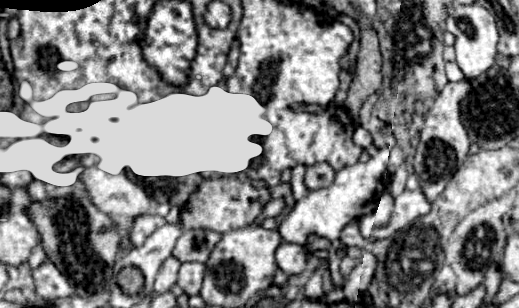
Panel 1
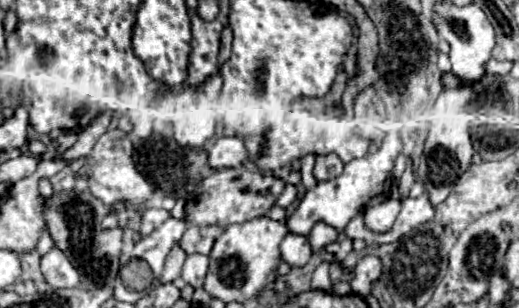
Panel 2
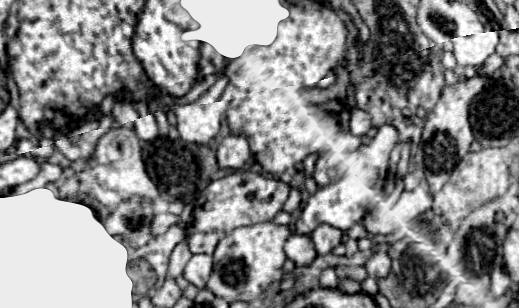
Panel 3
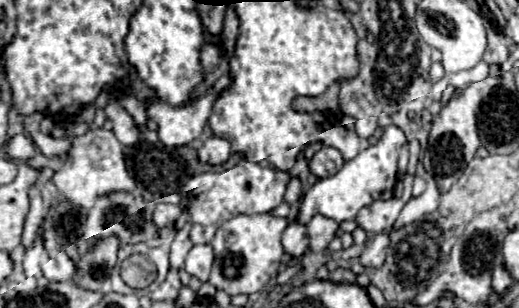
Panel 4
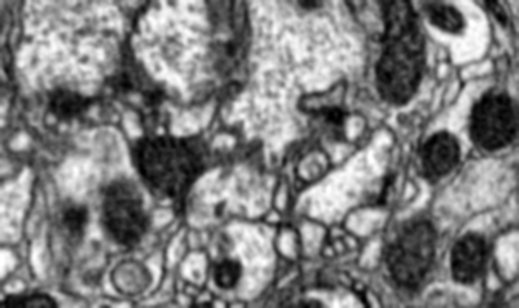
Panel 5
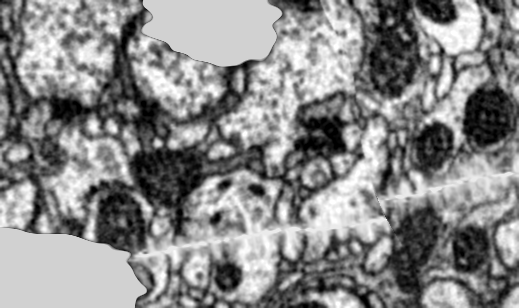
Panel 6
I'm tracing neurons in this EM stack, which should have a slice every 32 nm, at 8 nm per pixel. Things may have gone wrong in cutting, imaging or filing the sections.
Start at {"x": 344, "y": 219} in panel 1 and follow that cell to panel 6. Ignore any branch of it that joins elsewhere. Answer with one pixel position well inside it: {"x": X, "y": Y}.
{"x": 363, "y": 193}

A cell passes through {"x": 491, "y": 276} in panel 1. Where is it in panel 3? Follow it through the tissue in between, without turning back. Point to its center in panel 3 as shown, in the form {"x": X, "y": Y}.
{"x": 501, "y": 282}

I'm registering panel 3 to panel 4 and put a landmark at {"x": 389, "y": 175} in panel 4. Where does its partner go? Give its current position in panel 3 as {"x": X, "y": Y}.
{"x": 380, "y": 173}

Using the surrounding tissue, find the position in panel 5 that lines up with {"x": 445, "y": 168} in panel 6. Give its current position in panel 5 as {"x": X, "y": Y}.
{"x": 453, "y": 173}

